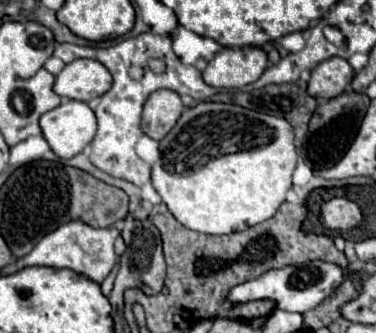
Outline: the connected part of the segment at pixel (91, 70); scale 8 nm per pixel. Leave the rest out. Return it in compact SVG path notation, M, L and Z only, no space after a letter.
M76 59L68 63L56 77L54 91L60 97L90 101L104 95L112 87L110 71L94 59Z

